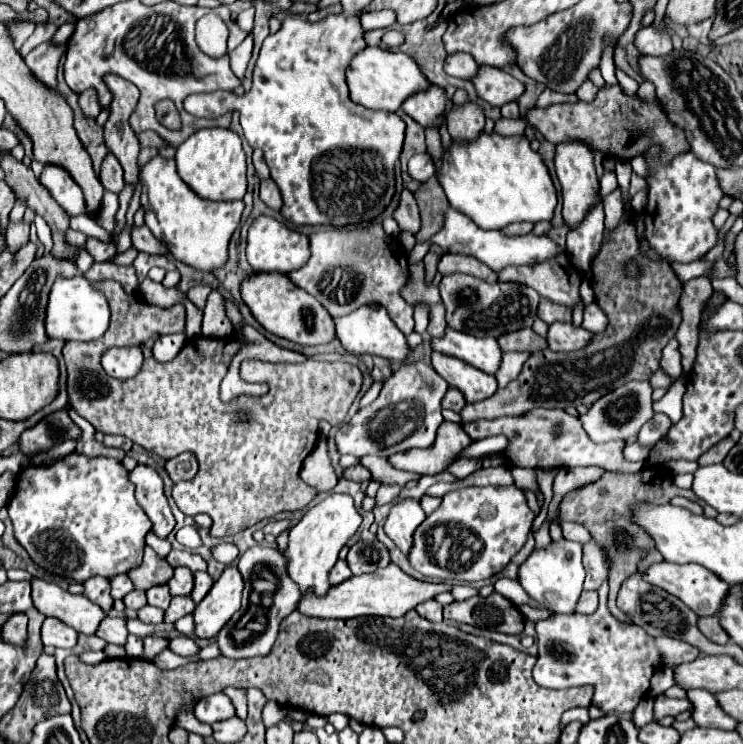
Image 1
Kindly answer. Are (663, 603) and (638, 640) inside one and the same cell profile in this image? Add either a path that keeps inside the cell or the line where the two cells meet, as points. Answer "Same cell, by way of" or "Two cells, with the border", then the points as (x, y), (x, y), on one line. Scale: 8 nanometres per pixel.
Two cells, with the border (632, 623), (641, 627), (646, 633), (649, 633), (649, 636), (669, 635), (670, 637), (684, 640), (698, 648), (701, 654)

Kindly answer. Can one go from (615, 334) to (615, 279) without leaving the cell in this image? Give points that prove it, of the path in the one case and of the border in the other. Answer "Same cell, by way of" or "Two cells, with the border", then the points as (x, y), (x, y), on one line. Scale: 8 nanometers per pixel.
Same cell, by way of (618, 309)

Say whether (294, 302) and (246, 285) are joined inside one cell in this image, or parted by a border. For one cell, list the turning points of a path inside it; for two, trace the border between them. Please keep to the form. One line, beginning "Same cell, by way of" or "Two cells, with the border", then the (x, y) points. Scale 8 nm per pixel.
Same cell, by way of (265, 290)

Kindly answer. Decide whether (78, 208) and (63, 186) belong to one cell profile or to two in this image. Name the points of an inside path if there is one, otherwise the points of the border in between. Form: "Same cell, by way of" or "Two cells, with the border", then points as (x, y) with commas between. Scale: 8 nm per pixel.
Same cell, by way of (69, 197)

